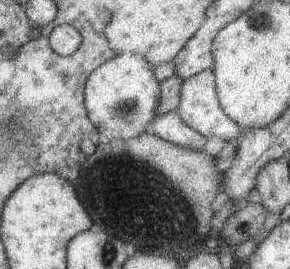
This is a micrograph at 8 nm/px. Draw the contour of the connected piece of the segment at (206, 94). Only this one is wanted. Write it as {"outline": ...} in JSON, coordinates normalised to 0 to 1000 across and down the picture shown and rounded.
{"outline":[[[731,257],[693,264],[659,283],[659,290],[628,301],[621,379],[617,394],[610,394],[607,420],[652,476],[666,476],[672,491],[683,491],[693,506],[707,506],[707,513],[717,517],[731,513],[731,506],[745,506],[772,532],[783,532],[793,517],[817,520],[824,491],[834,483],[834,472],[828,472],[817,454],[803,454],[803,446],[776,424],[769,401],[762,401],[762,383],[755,379],[745,338],[741,279]]]}

